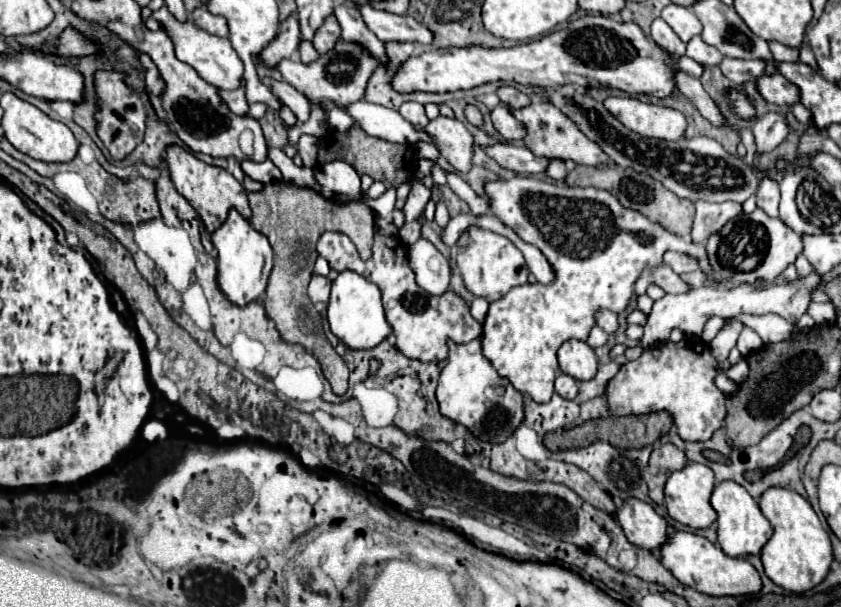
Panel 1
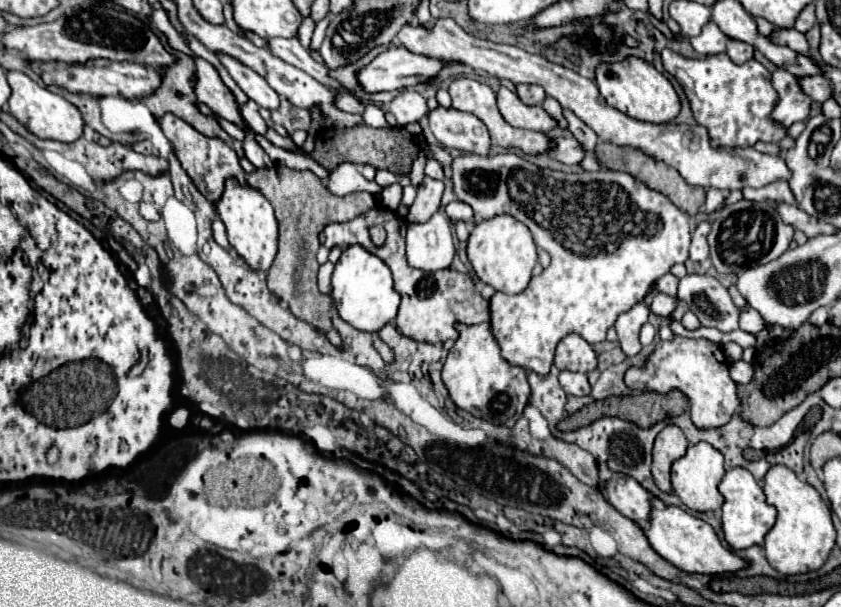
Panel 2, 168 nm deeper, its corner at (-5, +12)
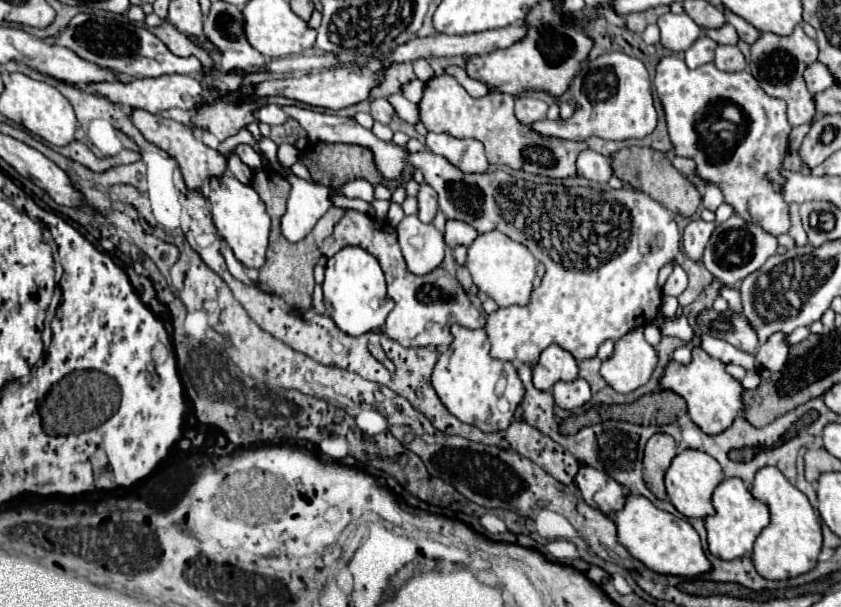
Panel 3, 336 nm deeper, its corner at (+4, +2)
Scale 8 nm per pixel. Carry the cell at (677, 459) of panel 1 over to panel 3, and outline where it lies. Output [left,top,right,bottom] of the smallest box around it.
[644,434,676,500]

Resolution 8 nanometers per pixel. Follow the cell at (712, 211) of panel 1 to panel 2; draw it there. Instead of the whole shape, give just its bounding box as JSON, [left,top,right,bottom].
[705,188,729,214]

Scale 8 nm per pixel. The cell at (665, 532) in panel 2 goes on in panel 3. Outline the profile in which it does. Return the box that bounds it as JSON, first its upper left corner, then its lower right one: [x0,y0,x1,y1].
[614,494,712,576]

